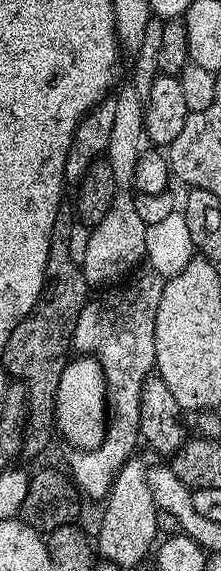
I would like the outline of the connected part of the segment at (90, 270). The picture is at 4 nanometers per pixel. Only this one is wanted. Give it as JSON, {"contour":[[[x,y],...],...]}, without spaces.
{"contour":[[[116,194],[113,205],[105,217],[90,230],[87,250],[81,259],[83,276],[86,277],[88,286],[92,288],[105,285],[112,286],[120,282],[139,261],[146,258],[148,224],[143,222],[137,211],[134,196],[131,194]]]}

